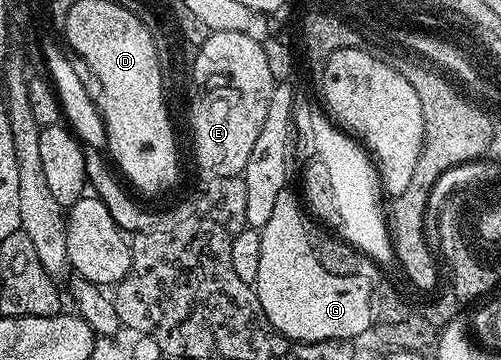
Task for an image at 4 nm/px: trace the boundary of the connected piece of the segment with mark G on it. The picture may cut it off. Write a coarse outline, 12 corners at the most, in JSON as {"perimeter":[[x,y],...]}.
{"perimeter":[[279,192],[260,230],[259,304],[294,342],[373,325],[375,283],[329,278],[302,199]]}

